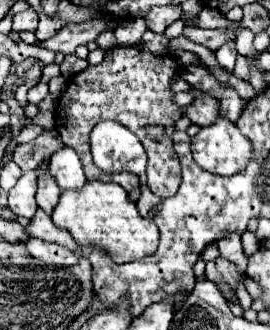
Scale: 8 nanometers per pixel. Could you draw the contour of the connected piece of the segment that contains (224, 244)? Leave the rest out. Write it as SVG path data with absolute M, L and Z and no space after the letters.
M229 234L225 238L221 238L217 242L219 246L219 254L223 258L227 258L229 262L235 262L237 268L241 268L241 272L245 272L245 264L247 264L247 254L243 252L243 246L241 246L241 236L239 234Z

